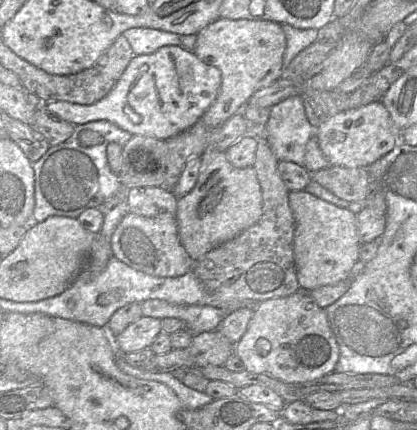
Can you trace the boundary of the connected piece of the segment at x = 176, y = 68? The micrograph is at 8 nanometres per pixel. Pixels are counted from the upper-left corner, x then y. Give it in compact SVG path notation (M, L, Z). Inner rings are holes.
M169 45L161 47L152 54L134 55L112 90L94 104L81 105L67 101L54 101L45 103L44 107L74 126L106 120L132 135L168 140L201 121L205 112L216 100L221 81L222 75L218 68L202 62L193 51L181 46Z

